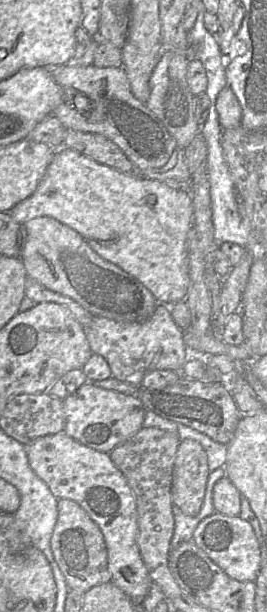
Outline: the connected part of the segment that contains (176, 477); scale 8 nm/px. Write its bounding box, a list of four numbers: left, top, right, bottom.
[172,440,208,516]

